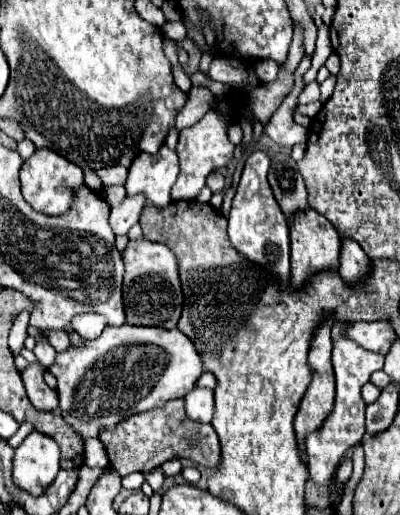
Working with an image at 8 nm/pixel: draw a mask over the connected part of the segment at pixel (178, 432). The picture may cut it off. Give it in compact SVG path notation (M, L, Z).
M174 400L174 414L172 408L168 406L152 412L136 414L116 424L116 428L102 428L98 438L106 446L110 466L116 468L122 476L132 472L156 470L172 458L190 458L196 464L208 468L216 468L220 460L220 444L213 426L188 420L184 414L182 400Z

